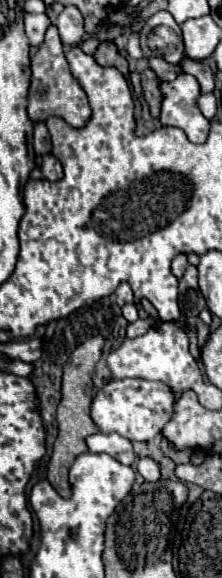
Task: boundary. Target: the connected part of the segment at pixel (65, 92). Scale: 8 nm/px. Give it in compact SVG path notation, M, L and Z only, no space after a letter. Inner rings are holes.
M51 24L47 28L45 42L39 46L37 54L31 58L31 70L33 70L33 78L31 78L29 108L27 108L29 118L33 122L41 122L41 120L47 120L49 116L59 116L65 122L73 124L75 128L85 126L85 122L91 116L91 108L89 108L85 92L81 90L77 80L69 72L69 66L67 66L67 60L63 54L63 46L61 46L61 38L59 38L55 24Z

